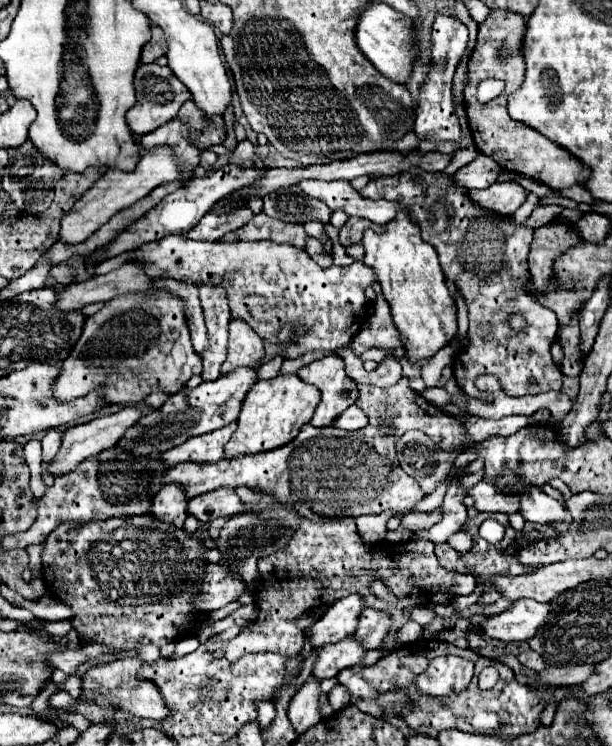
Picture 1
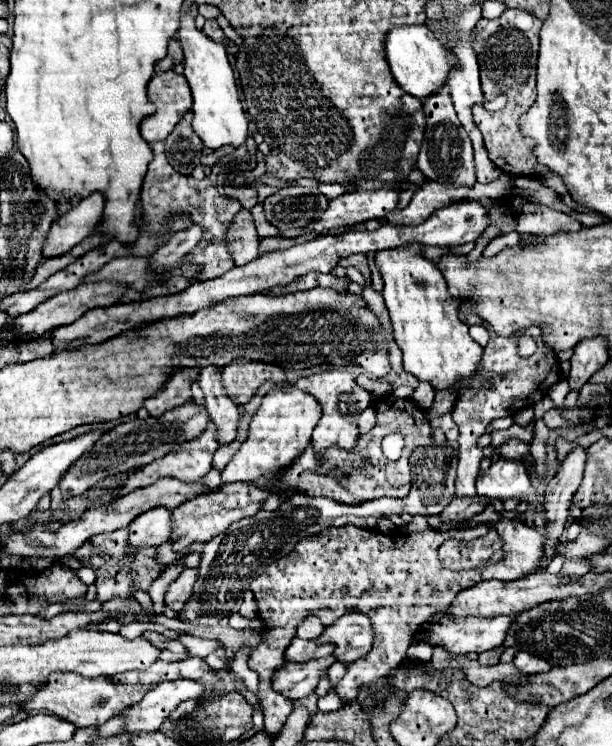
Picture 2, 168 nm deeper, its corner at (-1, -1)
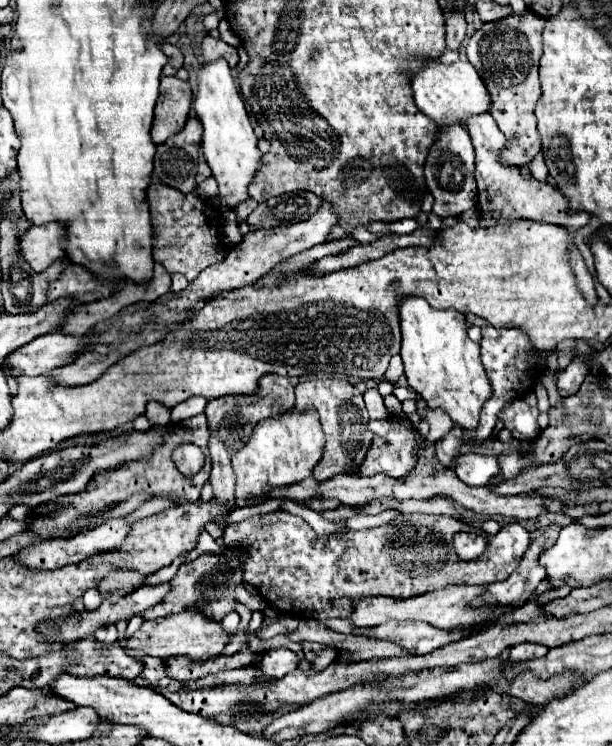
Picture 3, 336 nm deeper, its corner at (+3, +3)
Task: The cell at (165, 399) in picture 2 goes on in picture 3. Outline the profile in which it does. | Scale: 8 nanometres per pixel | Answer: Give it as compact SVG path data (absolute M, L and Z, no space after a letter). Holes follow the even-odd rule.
M151 402L151 404L147 404L145 416L149 418L151 426L167 426L171 420L171 408L167 408L165 404Z

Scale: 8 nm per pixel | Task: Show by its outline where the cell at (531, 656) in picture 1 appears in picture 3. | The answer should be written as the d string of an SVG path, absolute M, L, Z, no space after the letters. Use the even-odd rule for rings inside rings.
M515 644L509 650L509 658L513 662L527 662L527 660L543 658L547 652L549 652L549 648L541 646L541 644Z

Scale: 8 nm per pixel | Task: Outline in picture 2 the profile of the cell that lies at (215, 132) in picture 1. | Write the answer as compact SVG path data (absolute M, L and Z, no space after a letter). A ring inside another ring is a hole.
M187 112L165 140L167 160L183 176L189 176L193 168L199 166L203 152L203 142L191 128L191 118L193 118L191 112Z

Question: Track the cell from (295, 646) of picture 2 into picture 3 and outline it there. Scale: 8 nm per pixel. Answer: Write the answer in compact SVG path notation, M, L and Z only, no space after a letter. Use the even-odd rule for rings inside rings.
M273 648L269 650L263 660L259 662L259 668L265 676L281 678L287 672L293 672L299 668L299 656L289 648Z

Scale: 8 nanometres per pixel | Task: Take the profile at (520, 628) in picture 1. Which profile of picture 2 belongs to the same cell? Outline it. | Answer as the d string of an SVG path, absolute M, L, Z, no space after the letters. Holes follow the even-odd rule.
M497 616L491 620L479 618L441 618L431 622L425 636L431 646L439 646L451 654L481 654L503 644L513 616Z

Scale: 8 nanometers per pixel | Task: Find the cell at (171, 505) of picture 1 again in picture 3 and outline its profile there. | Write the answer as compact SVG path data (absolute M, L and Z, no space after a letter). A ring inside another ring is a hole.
M117 518L117 520L109 520L107 524L103 526L97 526L93 530L87 530L87 532L81 532L79 536L71 536L69 540L47 540L43 544L37 544L37 546L31 546L31 548L25 548L21 552L15 554L15 558L21 560L21 564L29 566L29 568L35 568L35 570L53 570L53 568L61 568L65 564L77 564L77 562L83 562L95 554L103 554L103 552L113 552L119 550L123 546L123 540L129 536L133 528L133 522L127 522L125 518Z

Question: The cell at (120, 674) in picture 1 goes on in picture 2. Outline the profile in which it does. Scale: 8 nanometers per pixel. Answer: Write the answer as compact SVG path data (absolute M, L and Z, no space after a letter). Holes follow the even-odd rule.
M53 672L41 690L29 700L21 704L25 712L47 712L55 714L63 720L71 720L79 728L85 726L101 726L117 712L129 708L131 704L139 702L153 686L131 686L131 684L113 684L107 678L83 678L73 672ZM103 702L103 704L101 704Z

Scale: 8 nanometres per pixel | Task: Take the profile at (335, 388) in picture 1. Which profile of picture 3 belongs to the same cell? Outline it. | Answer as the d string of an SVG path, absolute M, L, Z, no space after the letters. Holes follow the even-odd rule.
M317 378L317 380L297 384L295 398L297 398L295 404L299 410L309 408L309 406L317 408L321 426L325 432L323 456L321 456L319 464L315 464L315 468L313 468L313 478L317 482L321 482L335 474L345 474L349 468L357 468L363 462L365 452L373 440L373 434L367 428L369 414L363 404L363 394L357 390L357 386L353 386L351 382L347 382L343 378L327 378L327 380Z

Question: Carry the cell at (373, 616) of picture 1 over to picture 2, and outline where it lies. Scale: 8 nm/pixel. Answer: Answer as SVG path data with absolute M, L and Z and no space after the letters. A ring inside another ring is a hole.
M347 614L339 618L331 628L319 638L319 644L335 644L333 656L337 662L349 664L371 650L373 644L373 628L367 616L363 614Z

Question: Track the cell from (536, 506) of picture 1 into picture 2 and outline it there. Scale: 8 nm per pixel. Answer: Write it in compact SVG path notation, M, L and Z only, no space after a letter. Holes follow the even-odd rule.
M499 458L489 466L487 472L481 472L477 476L475 486L477 486L477 494L487 498L495 498L495 500L521 498L527 506L539 506L527 468L519 460Z

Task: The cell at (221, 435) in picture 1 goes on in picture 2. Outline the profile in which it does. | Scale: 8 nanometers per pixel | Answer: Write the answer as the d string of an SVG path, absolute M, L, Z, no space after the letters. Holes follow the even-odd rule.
M209 424L209 426L203 430L201 436L197 436L195 440L183 442L179 450L169 452L167 456L163 456L163 458L151 462L149 466L135 470L135 472L127 478L127 482L119 488L117 496L125 496L125 494L129 494L129 492L135 490L135 488L145 488L145 486L153 484L153 482L157 482L159 478L165 478L165 476L177 478L177 480L181 480L181 482L197 482L199 478L203 478L203 476L211 470L211 460L213 460L213 454L215 454L217 448L219 448L219 444L217 444L217 440L215 440L215 424Z

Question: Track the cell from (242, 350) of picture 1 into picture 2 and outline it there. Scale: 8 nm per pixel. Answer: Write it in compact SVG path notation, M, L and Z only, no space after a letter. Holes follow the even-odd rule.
M237 360L223 370L223 390L237 406L245 406L261 388L263 382L273 382L279 388L285 388L285 372L273 364L243 362Z

